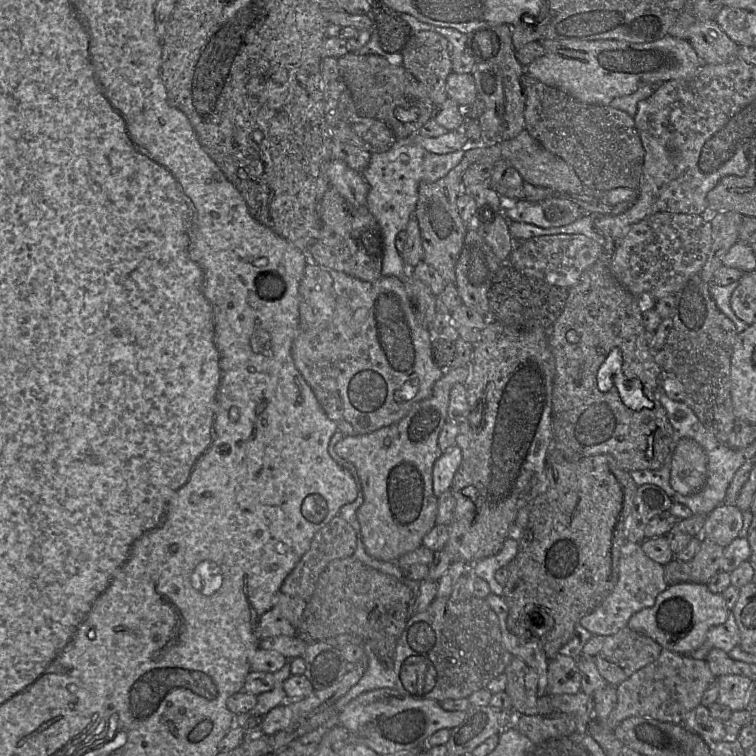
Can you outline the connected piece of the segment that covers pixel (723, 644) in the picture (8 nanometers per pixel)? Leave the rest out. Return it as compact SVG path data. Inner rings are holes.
M730 610L724 623L710 628L705 643L699 649L686 656L693 659L705 659L712 648L722 649L729 654L739 644L740 631L732 610Z

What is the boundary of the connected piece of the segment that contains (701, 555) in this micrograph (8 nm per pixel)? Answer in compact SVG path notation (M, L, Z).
M701 538L698 553L689 561L673 559L664 565L668 586L680 583L708 584L720 571L724 548L708 538Z

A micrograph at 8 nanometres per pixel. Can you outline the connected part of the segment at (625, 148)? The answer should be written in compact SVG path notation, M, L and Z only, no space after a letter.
M526 73L525 130L542 147L567 162L586 189L608 191L615 188L639 190L645 150L634 118L610 105L586 104Z

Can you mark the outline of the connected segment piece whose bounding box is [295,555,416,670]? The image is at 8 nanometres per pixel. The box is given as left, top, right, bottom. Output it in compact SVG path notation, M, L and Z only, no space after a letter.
M355 555L331 561L321 572L315 590L309 599L296 632L306 644L325 641L341 634L352 634L363 641L387 670L393 670L396 645L407 620L415 613L414 594L397 578L365 565Z

